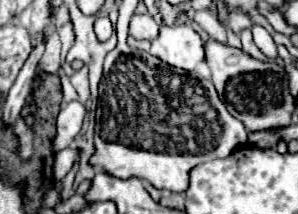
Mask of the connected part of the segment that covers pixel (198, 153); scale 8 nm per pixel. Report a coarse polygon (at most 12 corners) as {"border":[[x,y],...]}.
{"border":[[123,38],[91,164],[185,192],[247,144],[211,78]]}

